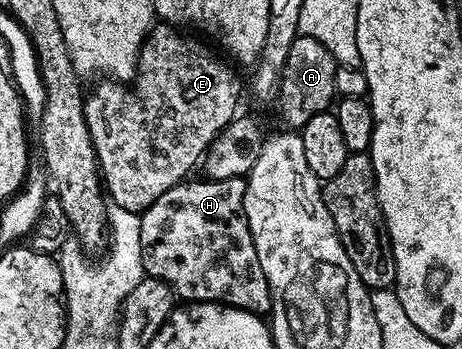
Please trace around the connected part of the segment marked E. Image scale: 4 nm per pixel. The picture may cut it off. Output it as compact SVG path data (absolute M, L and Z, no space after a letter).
M161 22L150 31L145 38L145 44L141 47L141 53L137 59L137 74L135 77L135 85L137 84L137 96L132 96L128 92L126 85L121 82L101 82L93 93L85 96L85 121L87 122L87 130L89 136L93 139L93 149L97 155L97 166L99 175L103 181L104 191L107 193L108 199L114 205L122 207L123 210L136 212L138 214L150 208L161 195L167 190L171 190L175 185L182 183L186 179L185 176L193 167L202 163L203 157L212 149L213 139L228 126L232 120L238 115L237 109L237 80L233 77L233 72L224 64L226 61L220 55L212 56L203 45L200 39L192 40L189 36L180 36L180 31L174 30L170 25Z

